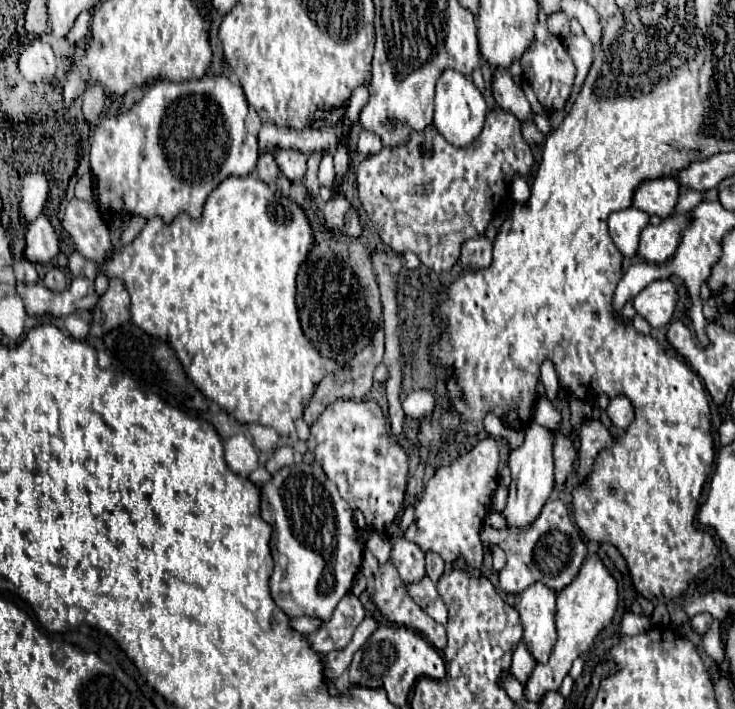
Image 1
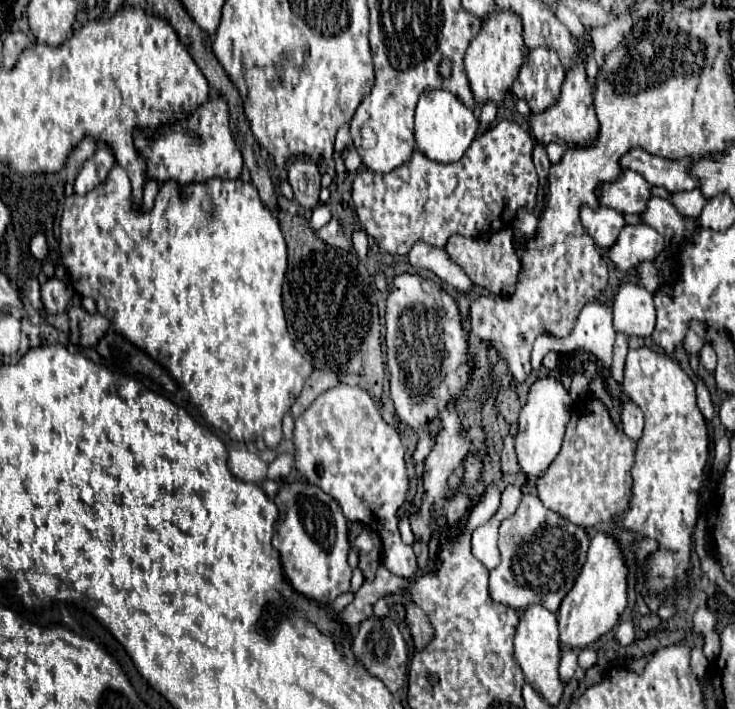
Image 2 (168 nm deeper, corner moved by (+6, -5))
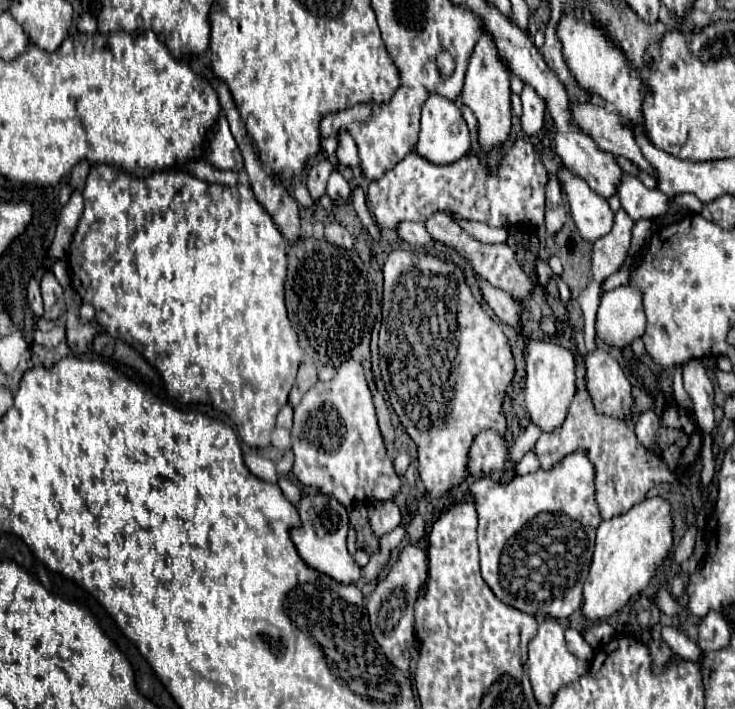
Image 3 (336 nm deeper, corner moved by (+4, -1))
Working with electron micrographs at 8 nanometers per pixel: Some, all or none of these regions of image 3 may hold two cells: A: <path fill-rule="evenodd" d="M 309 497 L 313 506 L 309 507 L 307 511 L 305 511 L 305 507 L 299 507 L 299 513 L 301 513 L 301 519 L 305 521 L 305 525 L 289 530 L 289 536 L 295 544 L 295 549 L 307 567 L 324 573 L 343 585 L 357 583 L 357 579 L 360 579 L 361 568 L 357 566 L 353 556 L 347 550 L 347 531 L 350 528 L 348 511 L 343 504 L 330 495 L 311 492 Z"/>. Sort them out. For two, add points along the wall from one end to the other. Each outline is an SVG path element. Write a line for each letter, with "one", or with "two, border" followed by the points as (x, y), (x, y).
A: one

